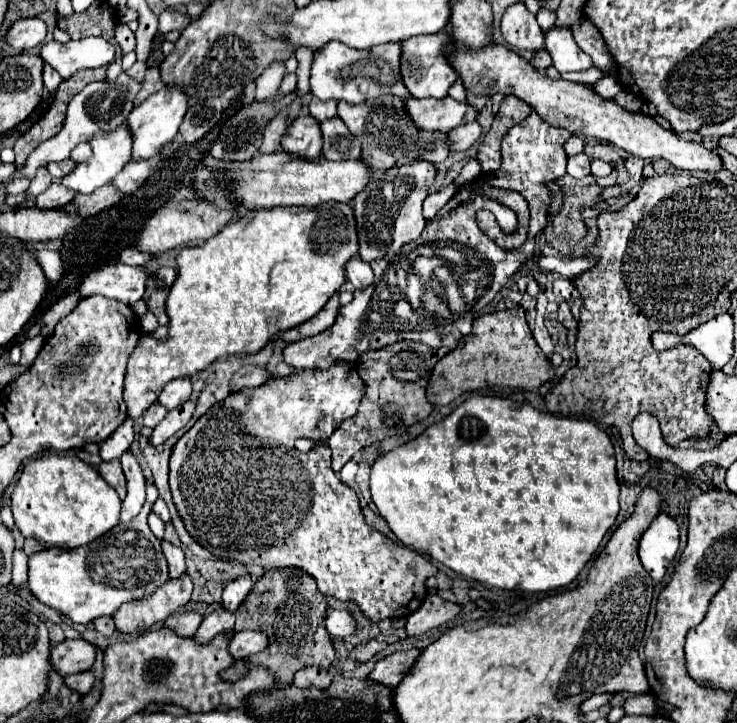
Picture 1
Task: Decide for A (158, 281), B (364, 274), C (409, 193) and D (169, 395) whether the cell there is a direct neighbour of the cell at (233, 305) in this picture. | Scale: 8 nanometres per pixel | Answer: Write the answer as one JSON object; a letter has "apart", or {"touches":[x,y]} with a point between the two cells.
{"A":{"touches":[167,297]},"B":{"touches":[346,265]},"C":{"touches":[356,228]},"D":{"touches":[170,381]}}

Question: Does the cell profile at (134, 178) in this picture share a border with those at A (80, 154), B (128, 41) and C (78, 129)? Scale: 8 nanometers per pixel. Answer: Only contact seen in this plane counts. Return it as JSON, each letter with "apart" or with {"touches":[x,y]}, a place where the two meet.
{"A":"apart","B":"apart","C":"apart"}

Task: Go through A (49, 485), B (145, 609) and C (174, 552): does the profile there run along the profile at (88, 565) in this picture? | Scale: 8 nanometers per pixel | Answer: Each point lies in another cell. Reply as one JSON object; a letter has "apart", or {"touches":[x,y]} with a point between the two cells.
{"A":{"touches":[81,545]},"B":{"touches":[140,597]},"C":{"touches":[165,558]}}

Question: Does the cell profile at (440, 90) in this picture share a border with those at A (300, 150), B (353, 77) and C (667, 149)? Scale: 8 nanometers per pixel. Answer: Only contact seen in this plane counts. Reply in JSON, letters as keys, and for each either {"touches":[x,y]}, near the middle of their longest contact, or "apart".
{"A":"apart","B":{"touches":[400,73]},"C":{"touches":[451,62]}}

